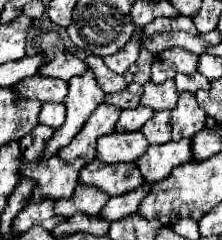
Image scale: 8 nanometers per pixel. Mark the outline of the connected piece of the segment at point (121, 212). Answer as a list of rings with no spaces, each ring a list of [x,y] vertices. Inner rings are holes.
[[[142,184],[140,188],[132,190],[132,192],[126,192],[122,196],[116,196],[116,198],[110,198],[106,202],[106,206],[102,208],[100,216],[106,220],[106,222],[116,222],[116,220],[122,220],[130,214],[136,212],[140,200],[148,194],[148,184]]]

